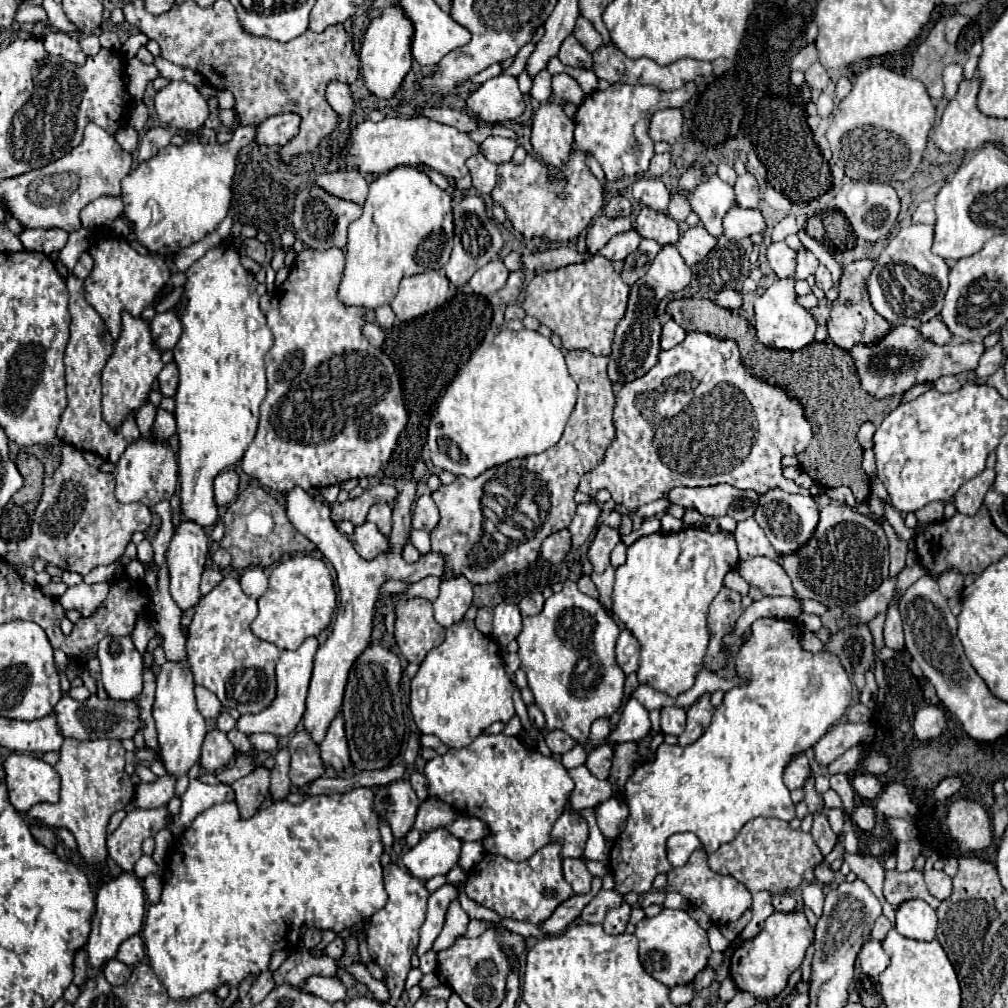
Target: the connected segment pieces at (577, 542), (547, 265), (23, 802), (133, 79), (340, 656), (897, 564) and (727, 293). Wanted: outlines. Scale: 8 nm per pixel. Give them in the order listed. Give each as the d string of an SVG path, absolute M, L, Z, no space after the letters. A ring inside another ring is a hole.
M588 501L588 503L580 503L576 509L576 515L568 527L568 531L572 533L572 547L578 549L592 533L592 529L596 527L596 521L600 517L600 507L596 501Z
M558 247L558 249L538 251L538 253L526 253L522 255L520 263L522 269L526 271L554 271L570 263L582 263L586 259L590 259L590 255L582 255L572 247Z
M12 753L4 761L4 773L8 797L16 811L28 811L42 801L58 801L60 777L54 767L40 757Z
M136 57L129 59L126 63L125 85L132 100L136 103L142 101L148 83L157 77L159 77L159 72L154 64L144 64Z
M418 457L412 465L412 481L404 485L404 489L396 497L396 505L392 511L392 533L388 537L388 549L386 553L380 553L372 561L362 559L350 539L338 531L338 527L330 519L330 505L324 501L314 499L308 491L304 489L290 489L290 493L282 493L286 501L286 513L292 525L306 535L322 553L324 557L334 565L338 573L338 589L340 589L340 605L338 605L338 617L332 629L332 635L326 639L324 645L320 645L316 659L314 659L314 673L310 681L310 691L308 691L308 703L306 703L306 713L304 713L304 727L312 735L316 743L320 743L326 735L326 729L334 715L342 707L342 697L344 697L344 687L346 679L350 673L350 667L354 661L362 655L362 651L370 645L370 631L372 631L372 615L374 615L374 603L380 599L380 587L382 583L390 579L400 579L400 581L420 581L422 577L428 575L444 575L444 556L429 552L416 563L406 563L402 559L402 549L410 537L410 523L412 523L412 503L416 499L416 483L426 475L426 463L422 457Z
M884 521L884 531L888 535L888 543L890 543L890 575L888 577L896 577L898 571L906 565L906 553L908 553L908 541L900 539L896 535L896 531L890 527L888 521Z
M724 289L724 291L718 293L716 303L720 307L726 307L726 309L738 309L742 305L742 295L738 291L734 291L734 289Z

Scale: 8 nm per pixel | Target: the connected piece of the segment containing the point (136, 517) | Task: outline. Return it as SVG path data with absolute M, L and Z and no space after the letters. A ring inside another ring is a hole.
M64 443L60 451L60 465L52 475L52 485L42 491L28 537L18 541L16 551L6 553L4 559L14 569L32 567L34 559L42 559L46 565L86 575L98 565L118 561L132 535L150 527L152 513L142 503L120 503L114 497L114 475L88 465L80 449Z

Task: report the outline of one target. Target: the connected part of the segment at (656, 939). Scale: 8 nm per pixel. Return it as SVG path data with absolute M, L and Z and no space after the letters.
M662 909L656 917L644 917L634 935L640 943L640 963L648 975L662 981L666 987L692 983L696 973L708 965L708 955L712 953L708 945L706 931L686 913L676 909Z

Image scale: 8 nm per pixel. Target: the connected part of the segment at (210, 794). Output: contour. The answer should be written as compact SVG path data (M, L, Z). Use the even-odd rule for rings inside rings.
M196 762L188 772L188 791L182 795L182 807L180 807L180 817L176 825L184 831L190 827L196 815L212 807L214 803L224 803L224 801L234 801L234 791L230 785L206 785L197 779L199 775L200 762Z

